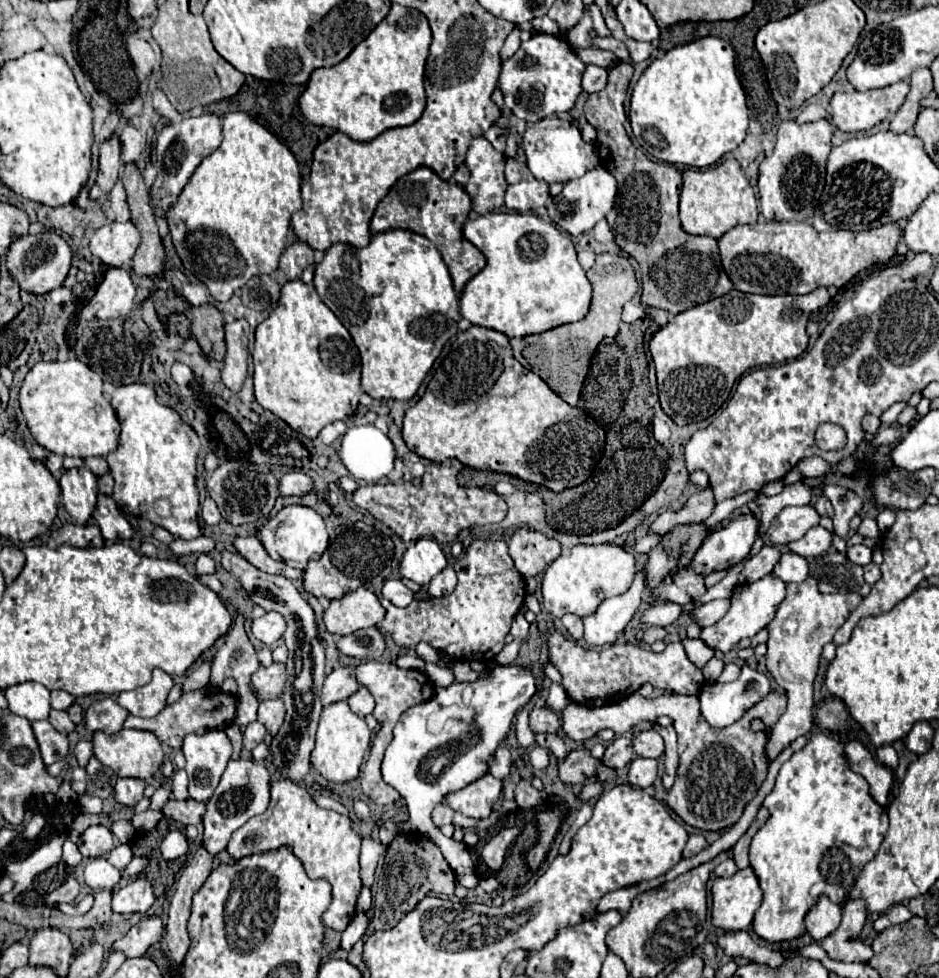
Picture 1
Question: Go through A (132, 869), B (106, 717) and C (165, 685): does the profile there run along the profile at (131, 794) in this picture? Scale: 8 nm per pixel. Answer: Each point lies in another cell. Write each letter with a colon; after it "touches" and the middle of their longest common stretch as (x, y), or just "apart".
A: apart
B: apart
C: apart

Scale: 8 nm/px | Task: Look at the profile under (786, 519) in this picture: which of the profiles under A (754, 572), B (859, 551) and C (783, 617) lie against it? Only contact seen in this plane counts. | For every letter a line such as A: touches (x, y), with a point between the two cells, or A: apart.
A: touches (774, 544)
B: apart
C: apart

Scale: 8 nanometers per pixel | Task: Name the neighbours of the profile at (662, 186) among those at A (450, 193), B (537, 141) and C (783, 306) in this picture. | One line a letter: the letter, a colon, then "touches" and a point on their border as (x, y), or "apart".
A: apart
B: touches (597, 153)
C: touches (702, 303)

